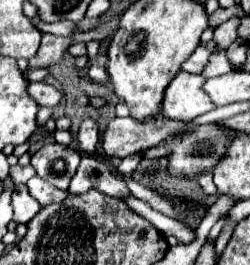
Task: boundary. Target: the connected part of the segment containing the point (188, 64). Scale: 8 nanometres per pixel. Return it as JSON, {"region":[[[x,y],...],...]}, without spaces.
{"region":[[[198,46],[192,52],[192,56],[182,64],[182,70],[186,70],[186,72],[202,72],[202,68],[208,62],[208,56],[210,56],[210,50],[206,46]]]}

